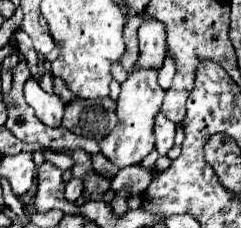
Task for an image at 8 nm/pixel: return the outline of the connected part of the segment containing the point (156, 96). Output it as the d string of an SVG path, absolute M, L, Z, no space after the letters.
M141 68L129 74L129 78L121 84L121 94L117 100L117 126L111 130L111 134L107 138L103 138L99 142L101 152L119 168L131 166L131 164L139 164L155 146L155 138L153 138L153 118L155 114L161 110L163 98L165 98L165 90L159 86L157 82L157 70L149 70L149 68Z

